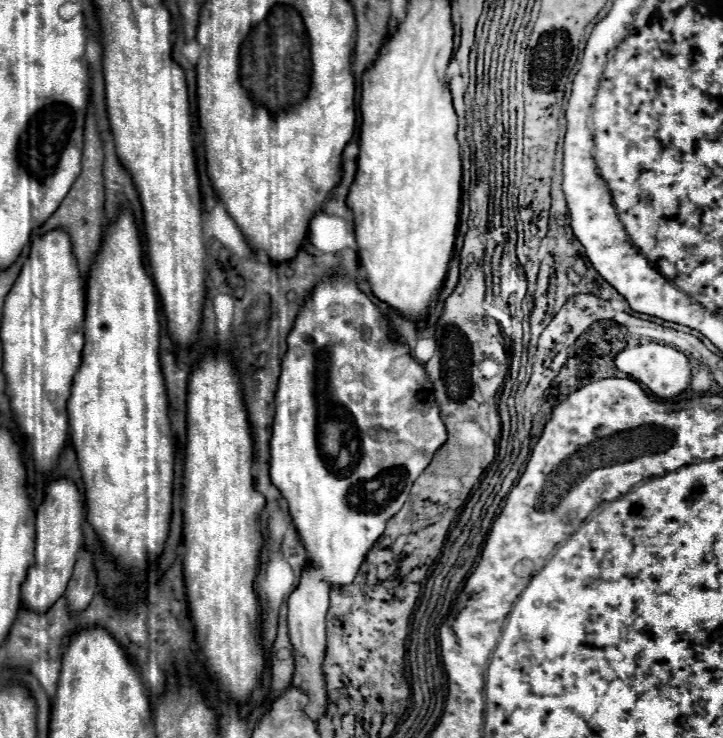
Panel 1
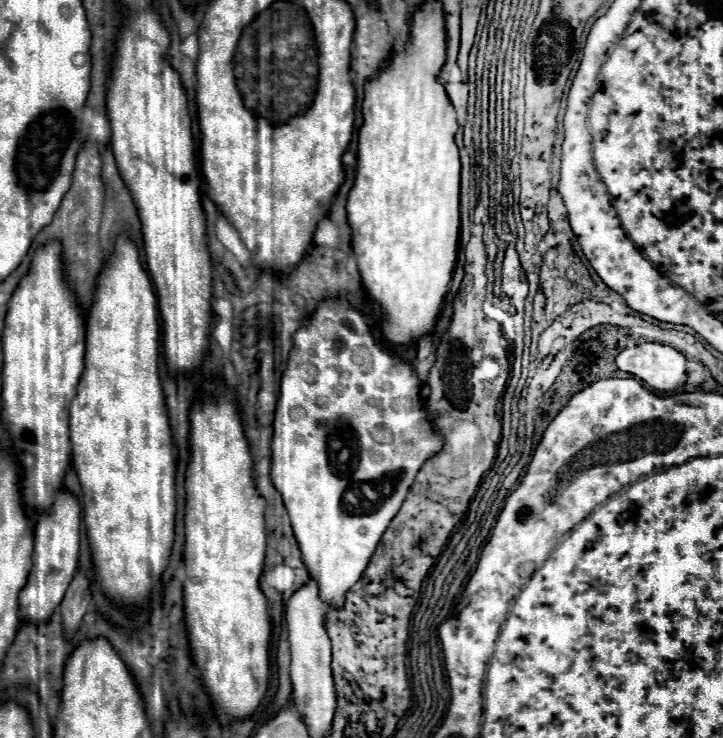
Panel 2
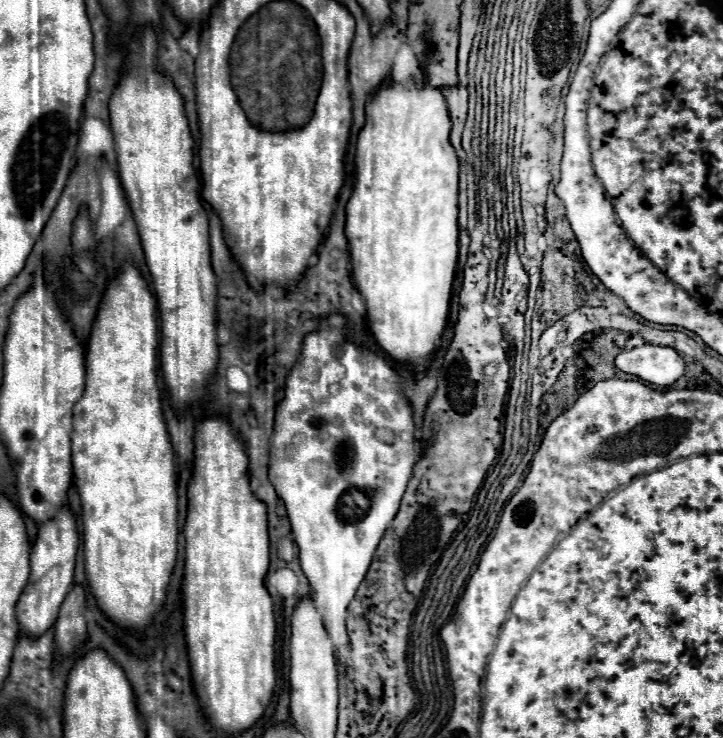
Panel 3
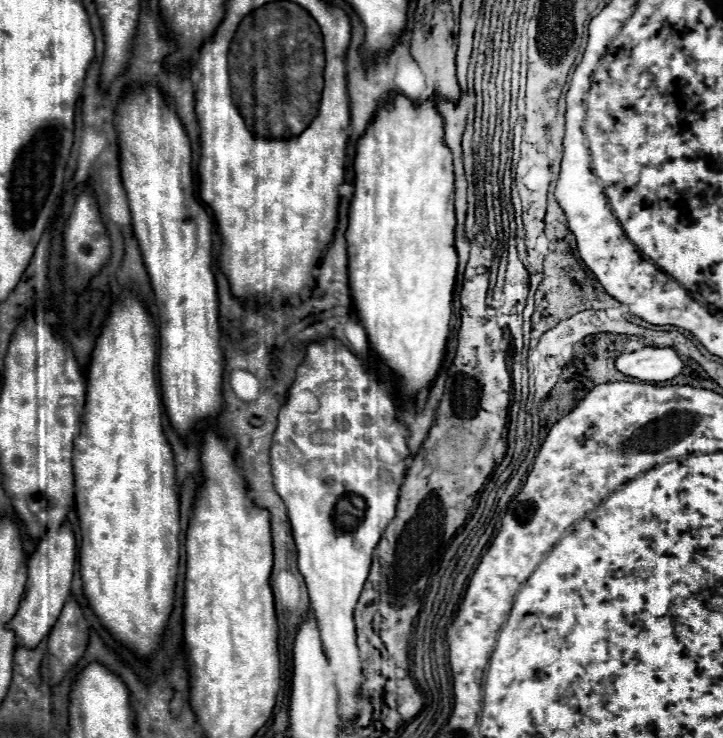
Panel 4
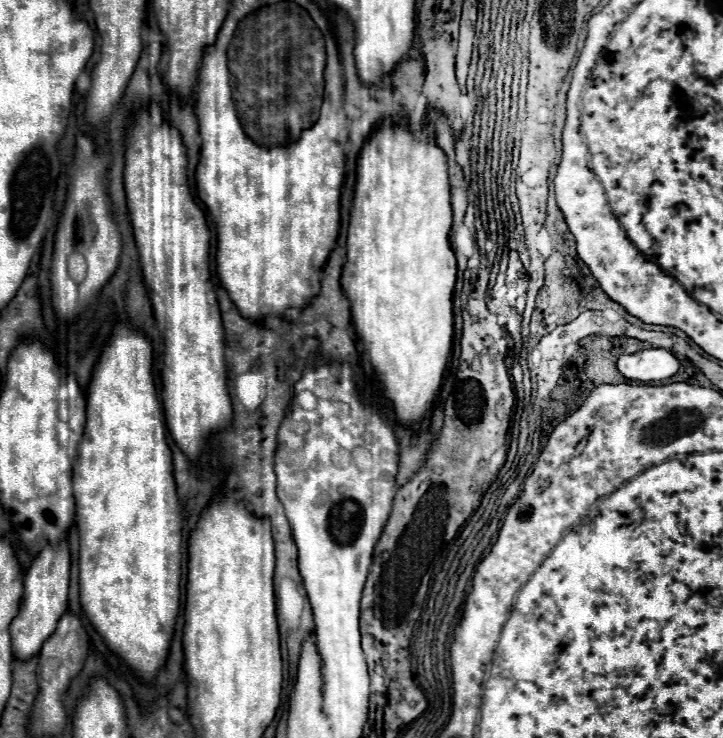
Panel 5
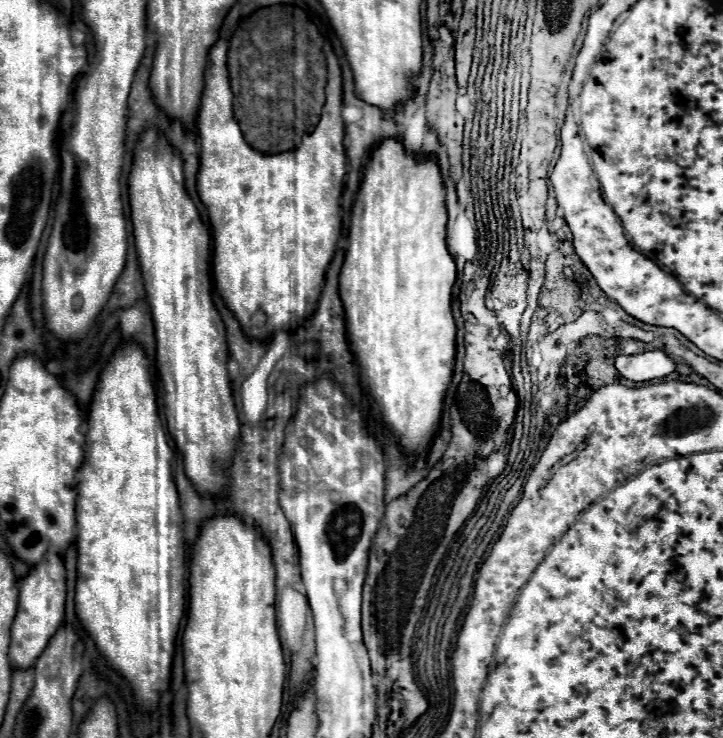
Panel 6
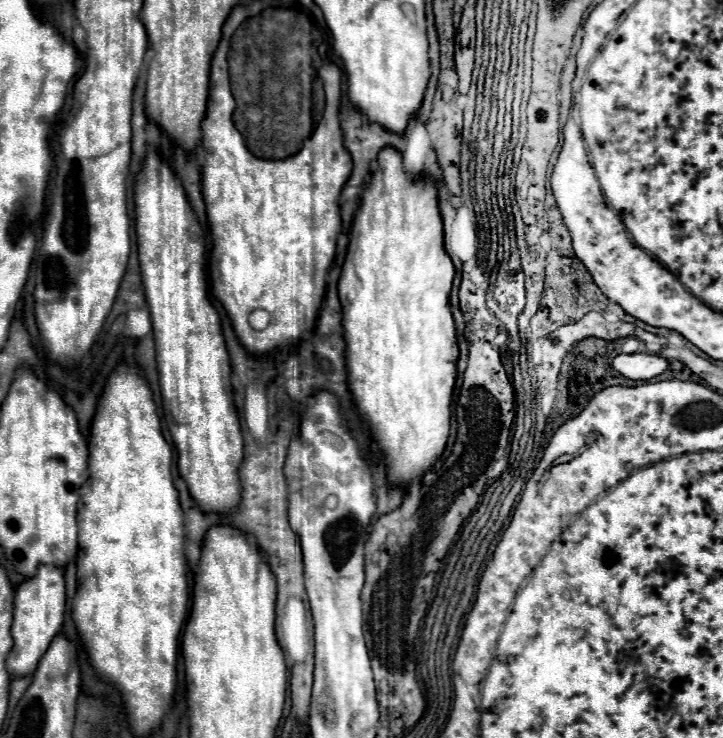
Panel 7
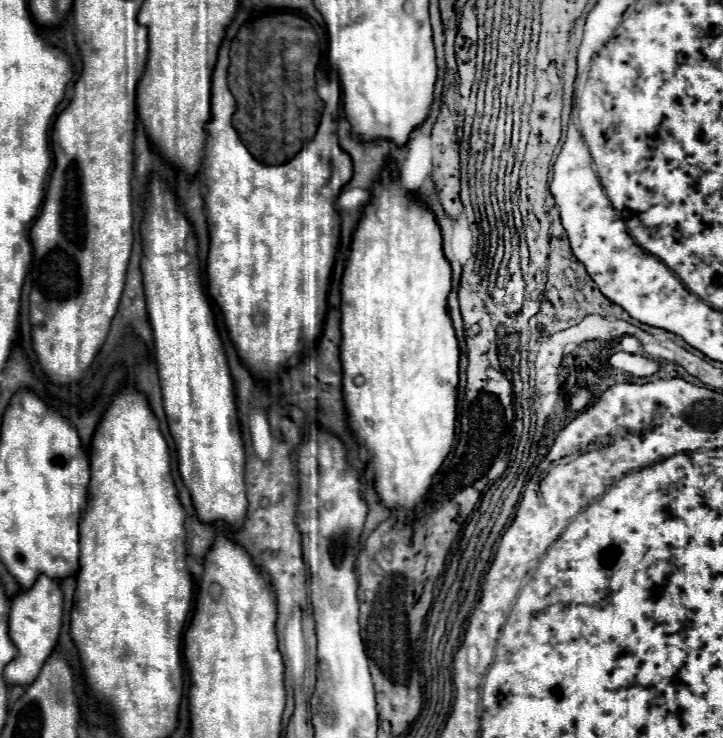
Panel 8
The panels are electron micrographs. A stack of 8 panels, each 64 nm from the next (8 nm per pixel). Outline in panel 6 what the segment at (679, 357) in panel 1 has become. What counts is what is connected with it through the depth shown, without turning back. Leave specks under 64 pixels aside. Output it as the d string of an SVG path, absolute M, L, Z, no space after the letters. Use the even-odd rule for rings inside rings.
M652 350L644 354L632 354L632 356L618 356L614 366L620 370L624 378L634 382L662 378L674 372L672 358L666 356L662 350Z

